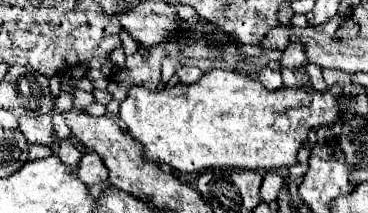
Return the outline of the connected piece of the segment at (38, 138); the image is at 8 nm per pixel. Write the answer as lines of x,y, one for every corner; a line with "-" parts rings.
20,116
18,118
18,128
28,138
30,144
50,146
54,142
52,122
46,116

